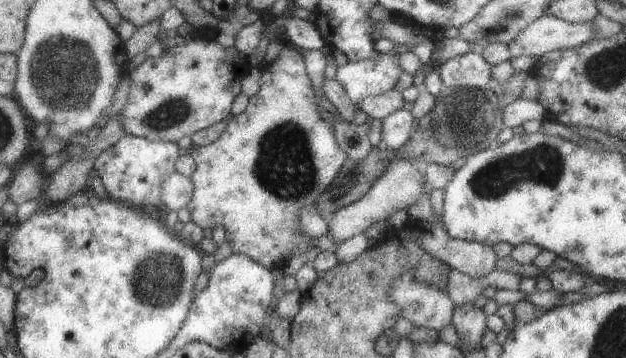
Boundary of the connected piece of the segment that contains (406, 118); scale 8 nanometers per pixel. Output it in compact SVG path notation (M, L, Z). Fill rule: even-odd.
M400 108L381 121L380 145L389 150L399 150L414 132L415 118L411 111Z

